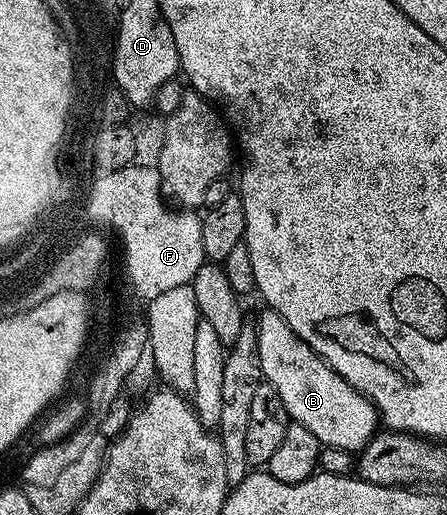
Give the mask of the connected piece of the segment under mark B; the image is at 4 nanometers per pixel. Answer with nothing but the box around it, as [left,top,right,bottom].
[256,310,380,454]

